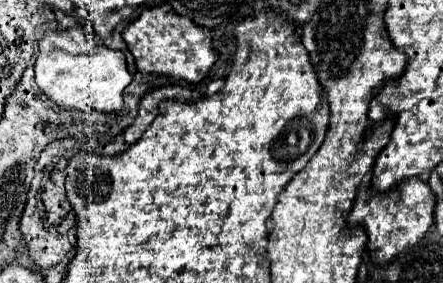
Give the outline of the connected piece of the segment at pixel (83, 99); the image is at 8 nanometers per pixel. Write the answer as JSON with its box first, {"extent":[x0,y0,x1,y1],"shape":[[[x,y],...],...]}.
{"extent":[35,24,131,114],"shape":[[[80,24],[63,32],[47,32],[39,42],[39,56],[35,60],[35,82],[61,108],[77,108],[77,110],[97,110],[103,114],[117,114],[123,108],[123,90],[131,82],[131,74],[127,70],[125,54],[119,50],[111,50],[99,44],[91,34],[85,34]]]}

